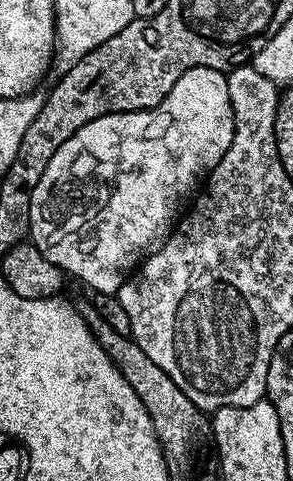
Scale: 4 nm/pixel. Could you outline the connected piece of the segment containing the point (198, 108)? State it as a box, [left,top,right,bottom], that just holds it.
[29,67,234,295]

